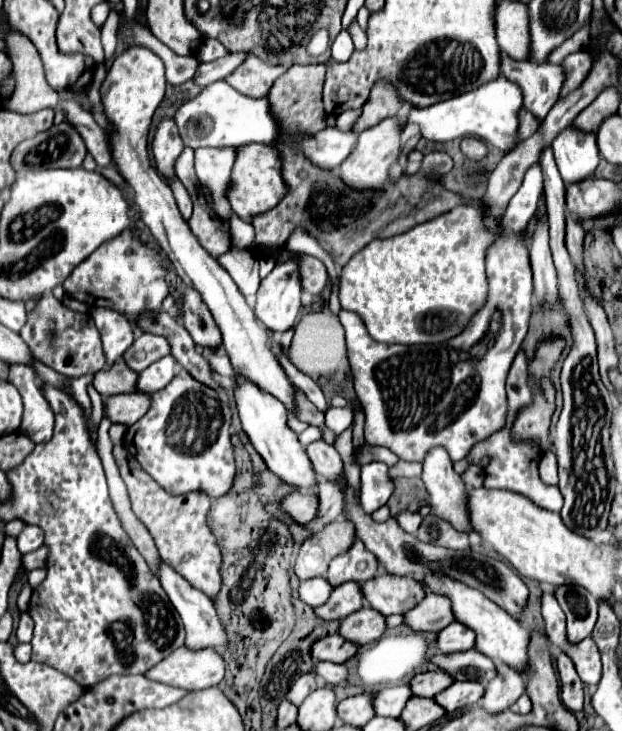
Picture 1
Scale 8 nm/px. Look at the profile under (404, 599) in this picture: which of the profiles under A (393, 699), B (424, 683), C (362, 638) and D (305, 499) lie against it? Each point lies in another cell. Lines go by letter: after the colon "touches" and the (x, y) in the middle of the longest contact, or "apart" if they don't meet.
A: apart
B: apart
C: touches (375, 611)
D: apart

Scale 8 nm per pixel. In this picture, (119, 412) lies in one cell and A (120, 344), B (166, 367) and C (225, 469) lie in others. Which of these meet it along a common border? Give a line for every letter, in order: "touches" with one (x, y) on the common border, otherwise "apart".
A: apart
B: touches (142, 392)
C: touches (141, 416)

